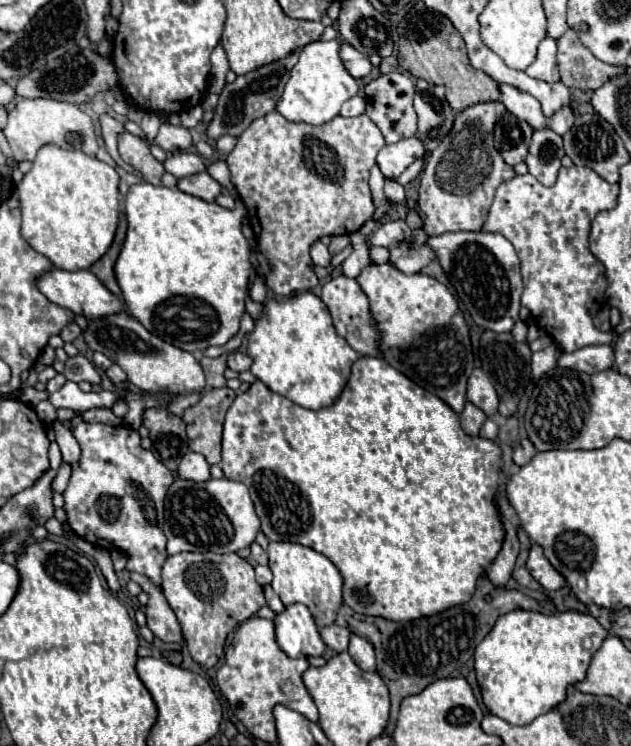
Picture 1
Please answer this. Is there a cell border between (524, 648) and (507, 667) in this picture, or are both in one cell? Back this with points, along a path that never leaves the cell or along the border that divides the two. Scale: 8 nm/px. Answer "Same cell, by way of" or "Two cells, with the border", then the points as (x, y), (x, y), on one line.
Same cell, by way of (513, 659)

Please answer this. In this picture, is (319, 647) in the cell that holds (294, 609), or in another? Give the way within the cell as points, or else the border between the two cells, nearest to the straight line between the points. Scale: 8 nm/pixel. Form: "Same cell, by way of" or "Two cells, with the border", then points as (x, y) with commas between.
Same cell, by way of (296, 618), (307, 627)

